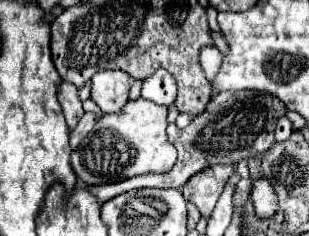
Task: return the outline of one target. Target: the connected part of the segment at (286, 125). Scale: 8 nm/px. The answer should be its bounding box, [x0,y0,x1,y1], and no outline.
[276,117,292,141]

